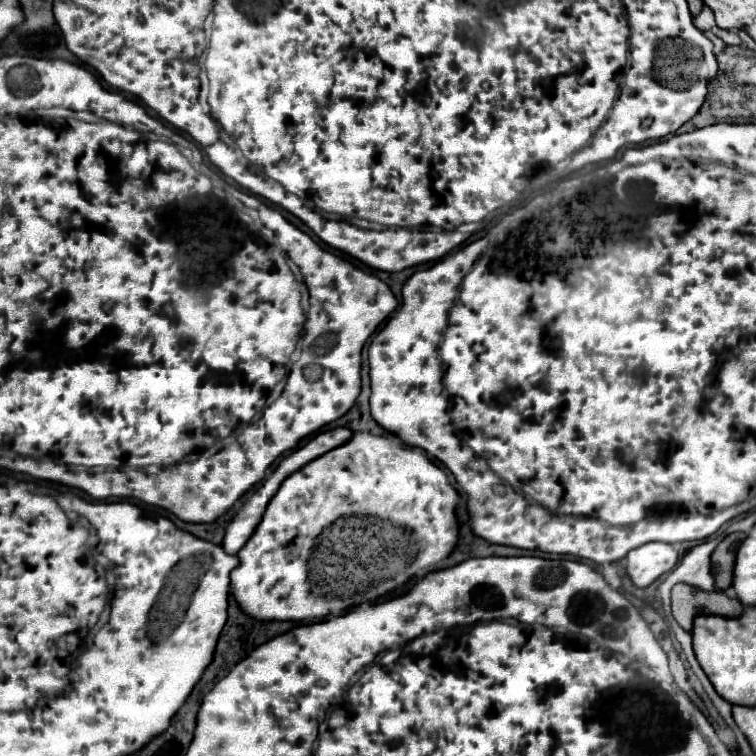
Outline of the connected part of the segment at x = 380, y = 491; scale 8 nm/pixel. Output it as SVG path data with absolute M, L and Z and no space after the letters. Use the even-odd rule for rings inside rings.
M357 432L347 444L315 458L313 462L305 464L301 470L291 474L273 500L269 502L261 524L249 538L249 542L239 550L239 560L241 564L231 572L231 592L237 592L237 600L241 600L241 608L249 612L249 616L257 620L315 620L315 618L333 618L339 614L345 614L347 608L359 606L361 602L375 602L379 596L395 590L397 586L403 586L411 576L415 576L419 570L425 566L435 564L437 560L443 560L445 556L451 554L457 542L457 518L455 518L455 500L457 492L445 478L445 472L439 470L419 448L409 448L401 444L399 440L389 440L383 436L373 436L373 434L363 434Z

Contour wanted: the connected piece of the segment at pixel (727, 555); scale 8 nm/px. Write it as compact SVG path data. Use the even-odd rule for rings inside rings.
M743 532L729 534L721 540L721 544L711 554L711 572L715 578L715 588L725 592L731 586L733 580L733 564L735 564L735 552L739 544L745 540Z

